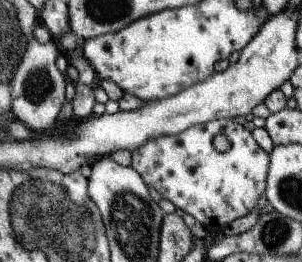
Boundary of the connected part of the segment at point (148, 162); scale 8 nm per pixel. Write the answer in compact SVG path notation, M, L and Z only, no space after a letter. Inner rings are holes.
M221 118L187 127L173 135L146 139L130 151L130 165L142 182L157 191L174 207L199 221L208 233L221 232L226 226L247 215L266 186L268 153L257 145L251 132L231 118ZM223 135L229 142L226 151L213 148L213 137Z

